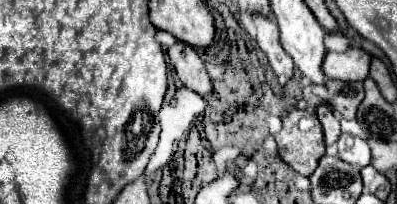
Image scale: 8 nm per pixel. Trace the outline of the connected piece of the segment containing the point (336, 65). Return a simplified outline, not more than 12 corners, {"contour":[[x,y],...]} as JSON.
{"contour":[[349,47],[327,53],[323,73],[337,81],[363,81],[369,53]]}

